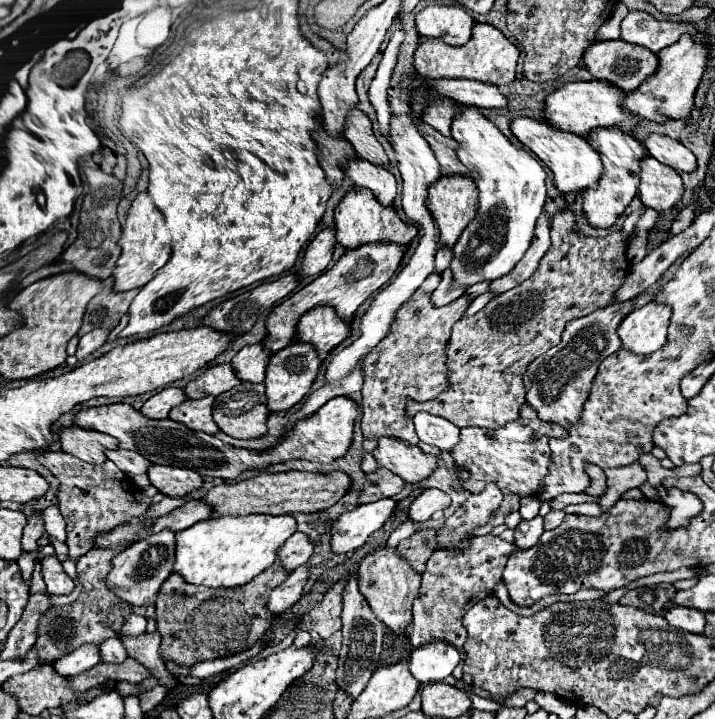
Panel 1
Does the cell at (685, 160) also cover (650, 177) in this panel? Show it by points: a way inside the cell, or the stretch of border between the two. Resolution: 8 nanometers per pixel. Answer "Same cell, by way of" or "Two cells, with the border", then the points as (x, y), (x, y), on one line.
Two cells, with the border (648, 154), (651, 155), (651, 157), (658, 159), (661, 163), (664, 163), (665, 165), (672, 167), (675, 171), (678, 171), (680, 174)

